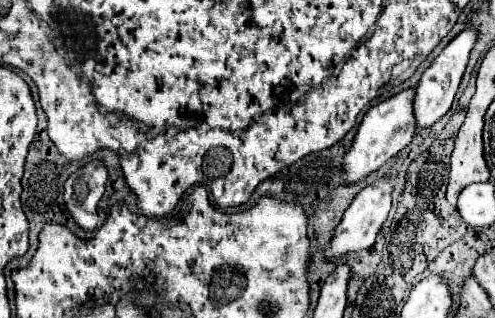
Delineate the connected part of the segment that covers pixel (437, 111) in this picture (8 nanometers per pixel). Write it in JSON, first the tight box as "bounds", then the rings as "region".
{"bounds":[413,28,479,130],"region":[[[477,28],[463,30],[443,48],[443,52],[433,60],[433,64],[423,72],[423,76],[417,84],[417,94],[415,94],[415,104],[413,104],[415,106],[415,118],[417,118],[417,130],[435,124],[451,108],[453,98],[455,98],[457,88],[459,88],[459,82],[461,82],[461,76],[463,76],[467,62],[469,62],[469,52],[473,50],[473,46],[477,42],[477,36],[479,36]]]}

